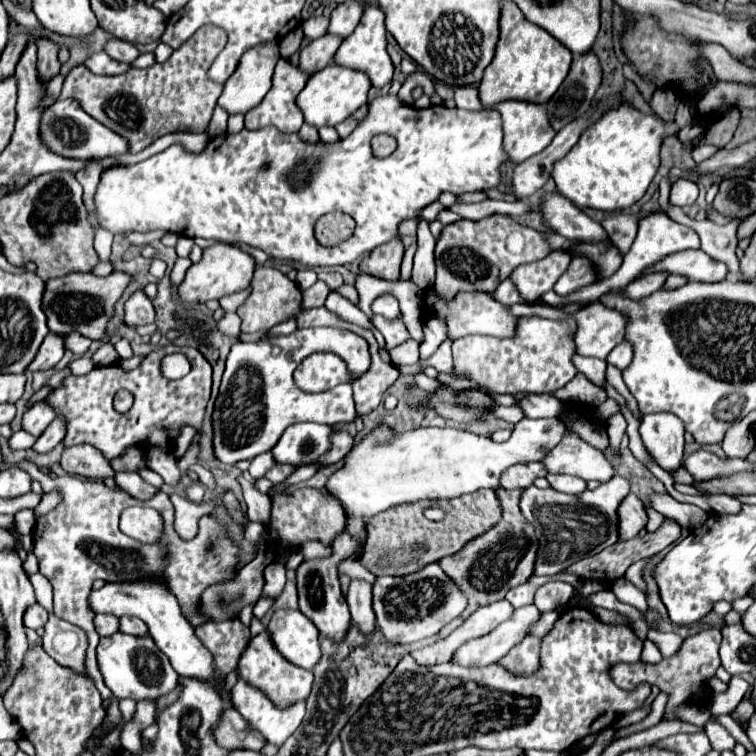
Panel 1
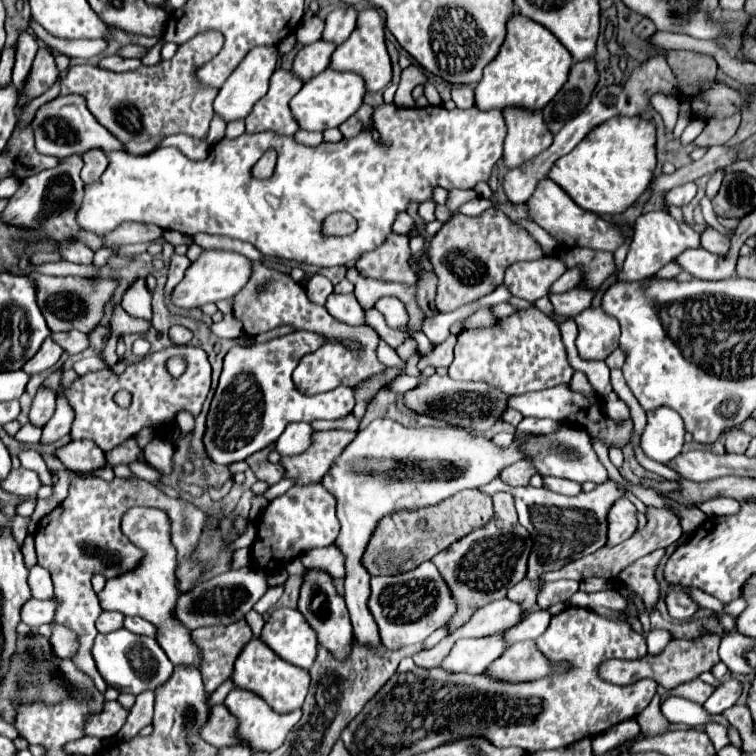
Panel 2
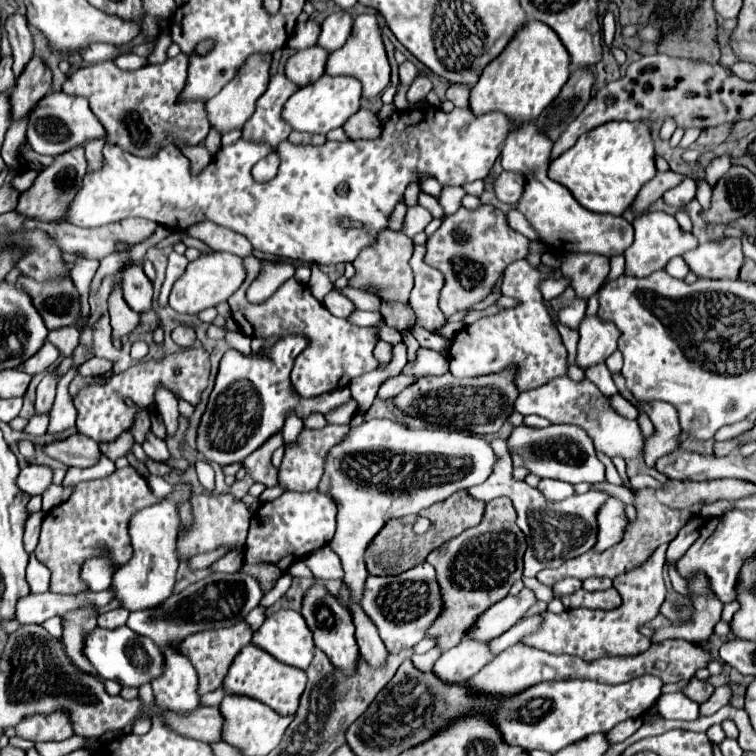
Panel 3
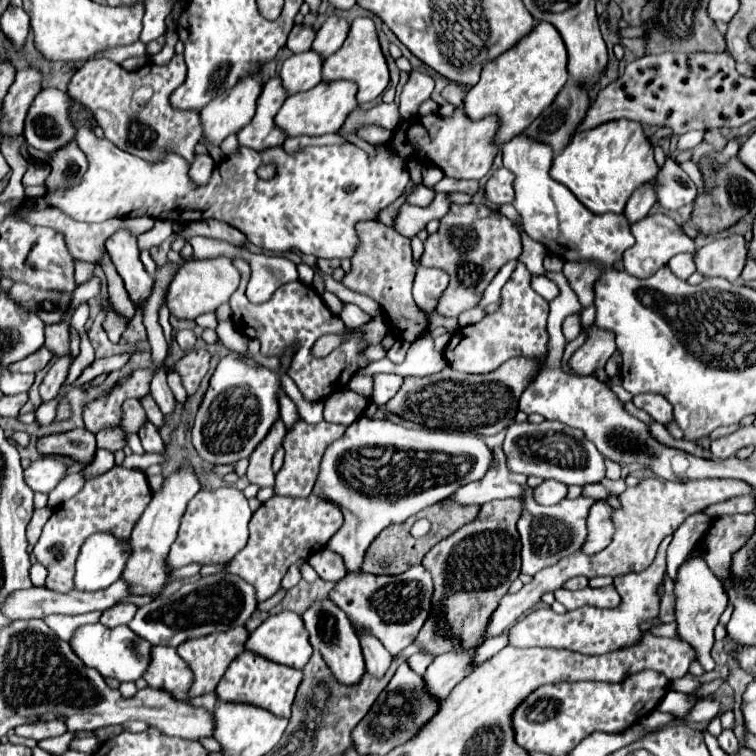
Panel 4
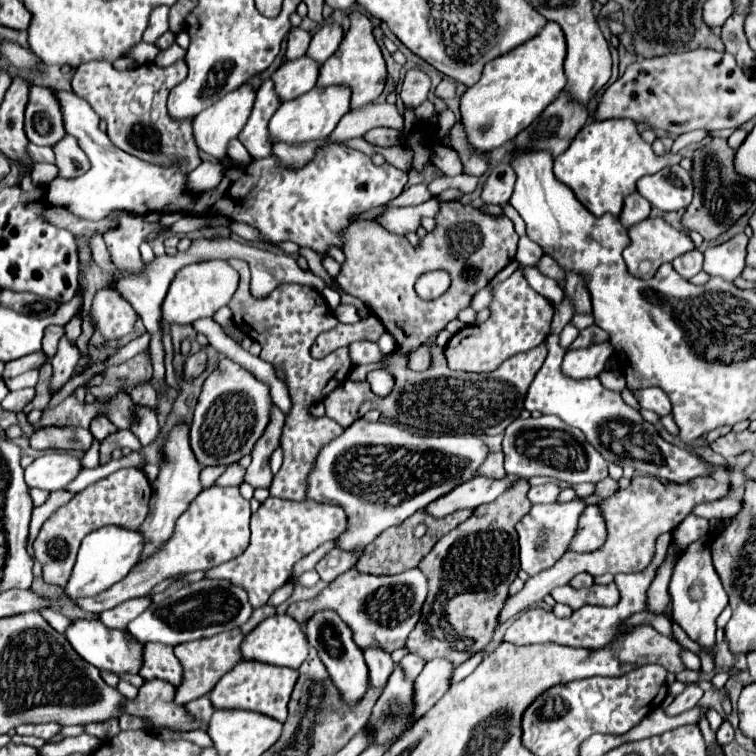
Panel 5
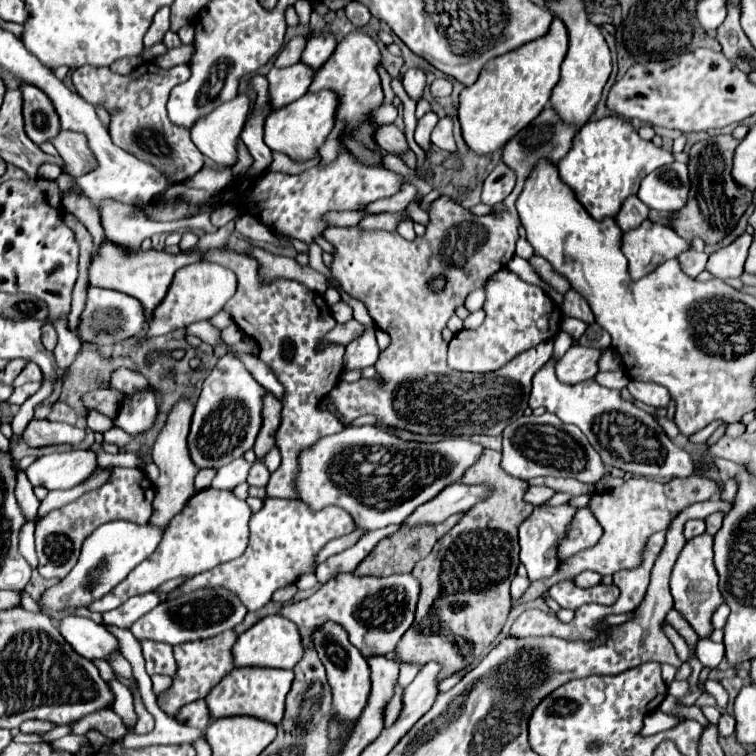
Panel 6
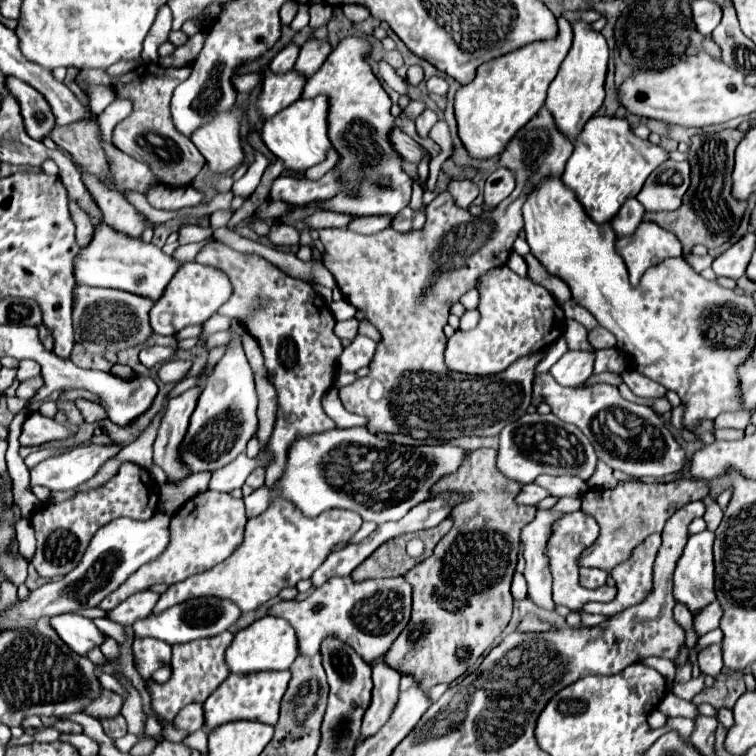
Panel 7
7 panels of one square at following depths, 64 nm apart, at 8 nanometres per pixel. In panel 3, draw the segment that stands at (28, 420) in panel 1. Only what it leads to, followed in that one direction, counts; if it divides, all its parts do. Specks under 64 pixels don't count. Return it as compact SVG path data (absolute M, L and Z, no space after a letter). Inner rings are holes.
M54 372L44 376L44 380L38 384L36 402L34 402L36 414L48 414L52 410L54 396L56 396L56 384L58 384L58 376Z

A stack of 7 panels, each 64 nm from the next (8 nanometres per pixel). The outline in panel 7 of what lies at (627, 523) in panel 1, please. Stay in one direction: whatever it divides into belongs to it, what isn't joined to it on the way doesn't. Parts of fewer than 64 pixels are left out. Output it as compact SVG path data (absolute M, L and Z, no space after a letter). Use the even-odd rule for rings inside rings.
M572 512L566 514L560 524L556 524L554 534L552 534L552 542L548 542L548 558L552 564L552 574L554 574L554 602L562 604L570 610L580 610L586 602L610 602L616 596L616 588L612 586L600 586L596 590L586 590L578 584L578 556L580 552L584 552L588 546L594 544L594 540L598 538L600 528L596 524L596 520L592 516L586 516L584 512Z

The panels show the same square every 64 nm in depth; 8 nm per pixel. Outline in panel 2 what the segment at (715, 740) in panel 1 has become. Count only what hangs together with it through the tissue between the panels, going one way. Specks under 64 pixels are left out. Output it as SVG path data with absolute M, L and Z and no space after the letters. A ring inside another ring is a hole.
M710 722L710 724L704 726L704 732L710 736L710 740L712 740L712 744L714 744L716 750L722 750L726 744L730 744L730 740L728 740L728 728L726 726Z

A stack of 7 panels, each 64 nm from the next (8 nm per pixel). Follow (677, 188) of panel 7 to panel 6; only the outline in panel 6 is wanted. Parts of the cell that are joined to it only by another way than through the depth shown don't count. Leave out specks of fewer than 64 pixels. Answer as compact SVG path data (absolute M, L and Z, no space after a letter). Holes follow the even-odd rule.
M674 162L672 166L662 166L650 172L642 182L638 196L648 208L676 212L688 202L690 178L686 164Z

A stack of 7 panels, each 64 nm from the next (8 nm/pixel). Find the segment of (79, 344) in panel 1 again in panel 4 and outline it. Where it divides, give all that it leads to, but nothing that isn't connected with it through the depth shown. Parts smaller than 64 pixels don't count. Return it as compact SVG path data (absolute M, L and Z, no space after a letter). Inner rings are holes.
M60 322L60 324L46 326L46 344L44 346L50 348L56 358L68 354L70 352L70 324Z

